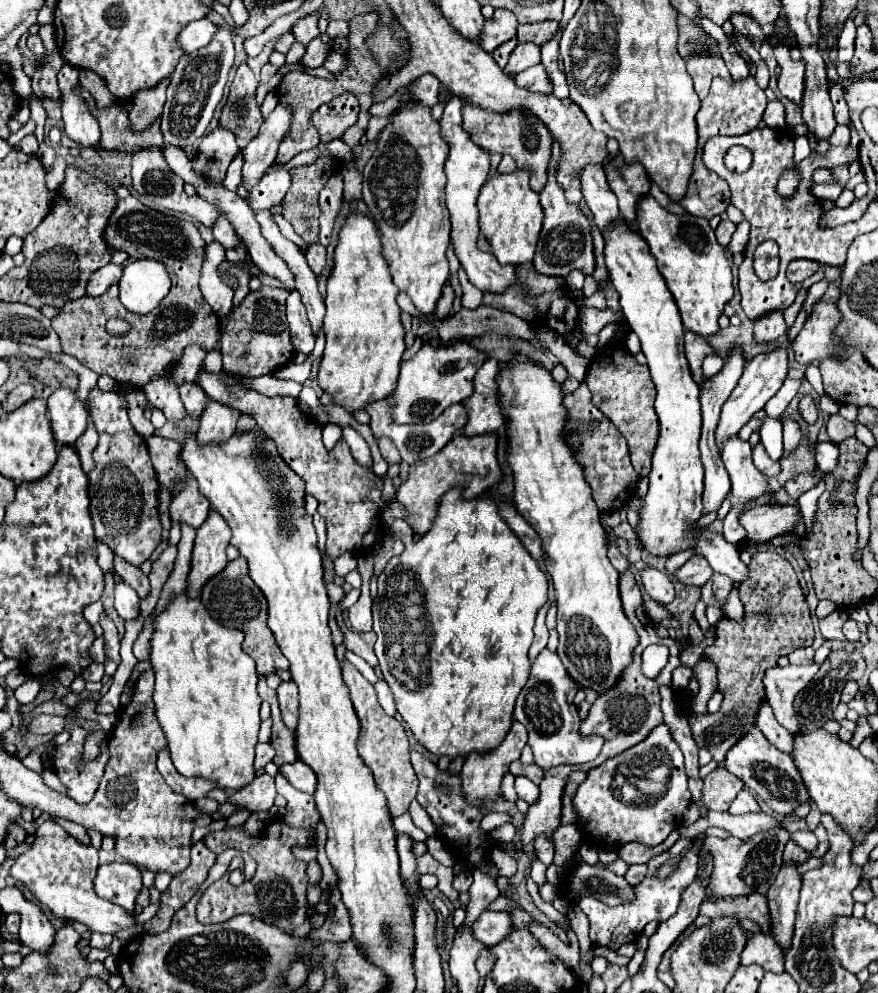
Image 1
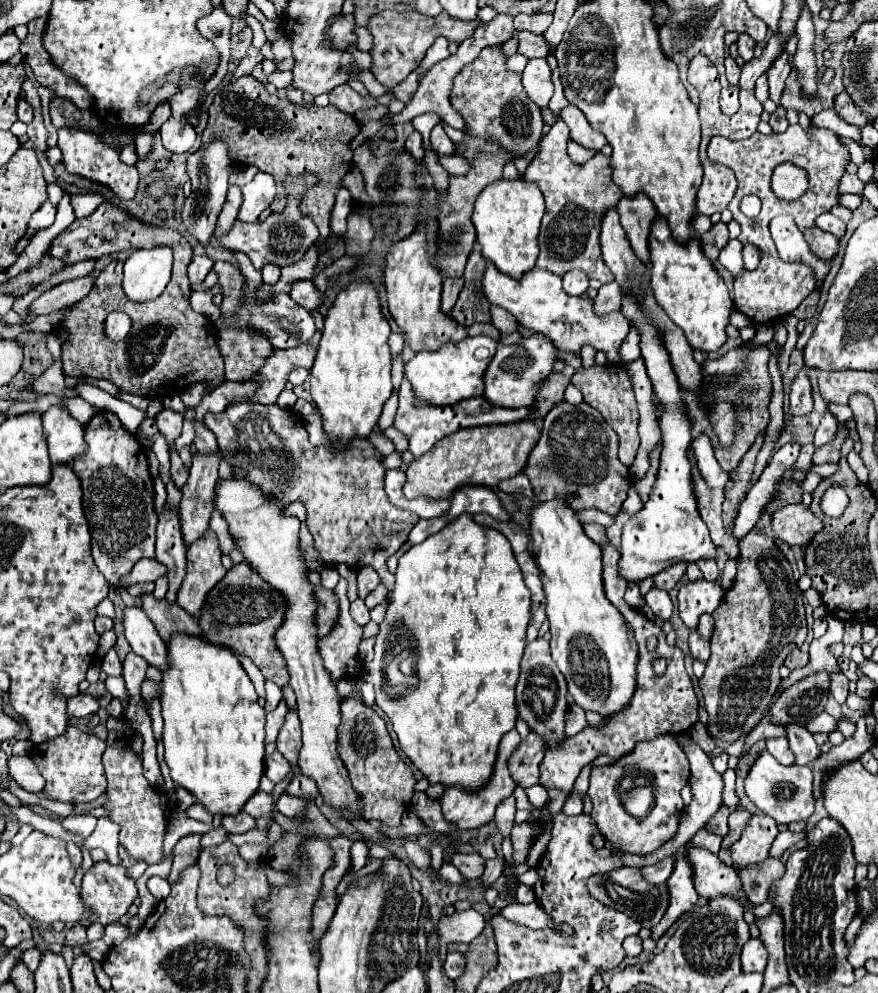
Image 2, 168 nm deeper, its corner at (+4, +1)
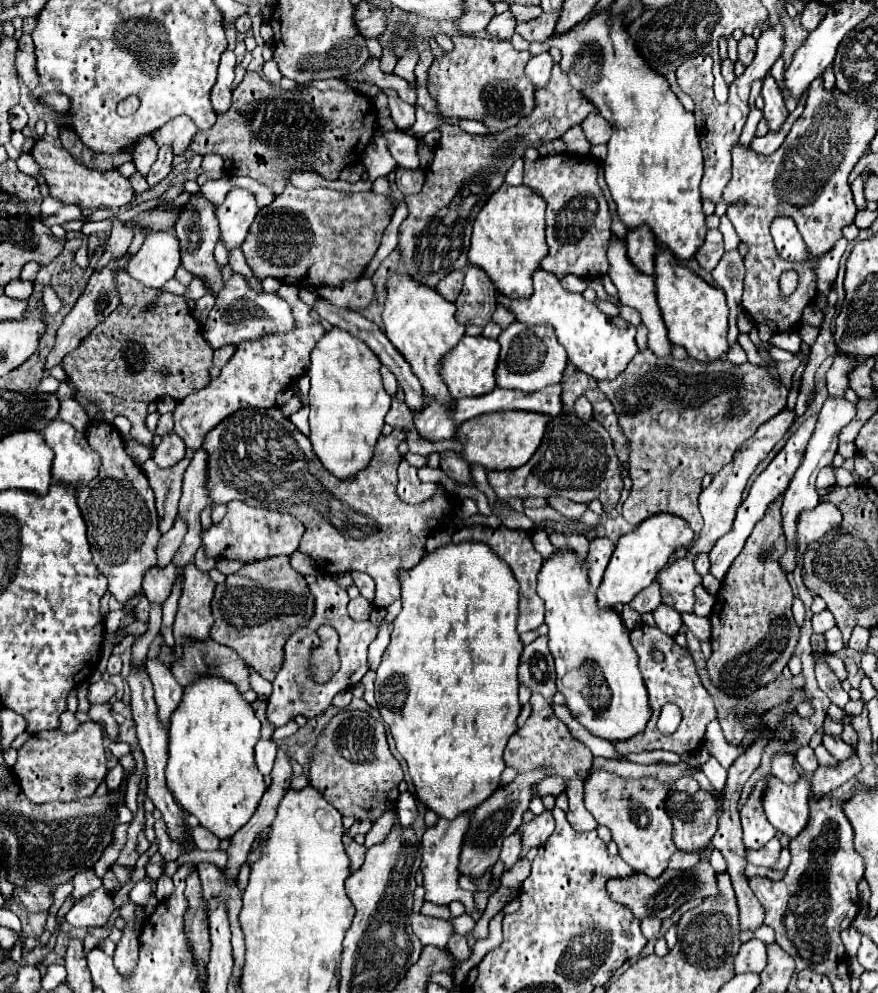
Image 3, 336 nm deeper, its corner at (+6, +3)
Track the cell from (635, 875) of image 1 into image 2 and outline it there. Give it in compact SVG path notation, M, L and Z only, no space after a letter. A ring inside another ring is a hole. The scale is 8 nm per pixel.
M668 856L664 860L660 860L658 864L654 866L644 866L642 868L642 876L648 880L648 882L654 882L654 884L662 884L670 878L670 872L674 872L674 856Z

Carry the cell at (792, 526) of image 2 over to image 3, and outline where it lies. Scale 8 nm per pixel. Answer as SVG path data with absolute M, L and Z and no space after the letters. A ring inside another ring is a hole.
M822 502L810 510L802 510L796 522L796 542L798 544L814 542L816 538L824 536L830 528L838 526L840 518L842 518L840 510L828 502Z

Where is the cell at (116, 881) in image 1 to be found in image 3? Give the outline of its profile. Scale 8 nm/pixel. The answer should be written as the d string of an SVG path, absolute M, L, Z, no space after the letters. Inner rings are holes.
M98 888L94 892L86 894L84 898L80 898L78 902L74 902L70 912L66 914L66 920L76 928L104 926L112 912L114 912L112 894L104 888Z

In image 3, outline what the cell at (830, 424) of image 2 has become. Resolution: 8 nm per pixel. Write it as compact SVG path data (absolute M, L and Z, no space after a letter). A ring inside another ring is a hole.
M840 354L834 356L834 364L826 374L826 386L830 398L842 398L848 388L848 372L854 368L854 362L850 358L840 358Z

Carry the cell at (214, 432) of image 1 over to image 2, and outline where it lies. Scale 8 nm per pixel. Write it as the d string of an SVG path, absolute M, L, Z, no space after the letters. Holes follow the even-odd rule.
M196 454L192 458L190 478L188 484L182 488L182 502L180 502L180 526L186 546L190 546L208 530L220 460L222 460L220 454L216 456Z

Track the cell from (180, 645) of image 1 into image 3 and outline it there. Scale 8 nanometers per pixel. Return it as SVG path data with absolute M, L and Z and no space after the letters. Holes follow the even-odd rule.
M200 674L192 680L182 694L178 708L170 716L168 728L168 764L166 782L176 802L194 814L204 828L214 832L220 840L236 834L254 814L262 794L266 792L264 776L256 770L254 746L260 740L262 722L256 718L250 702L244 700L242 692L228 680L214 674Z

